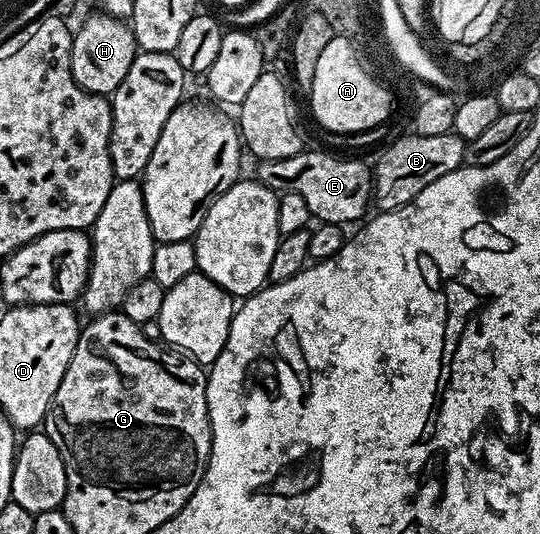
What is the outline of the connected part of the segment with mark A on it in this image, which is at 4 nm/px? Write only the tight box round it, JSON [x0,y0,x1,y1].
[308,37,390,132]

